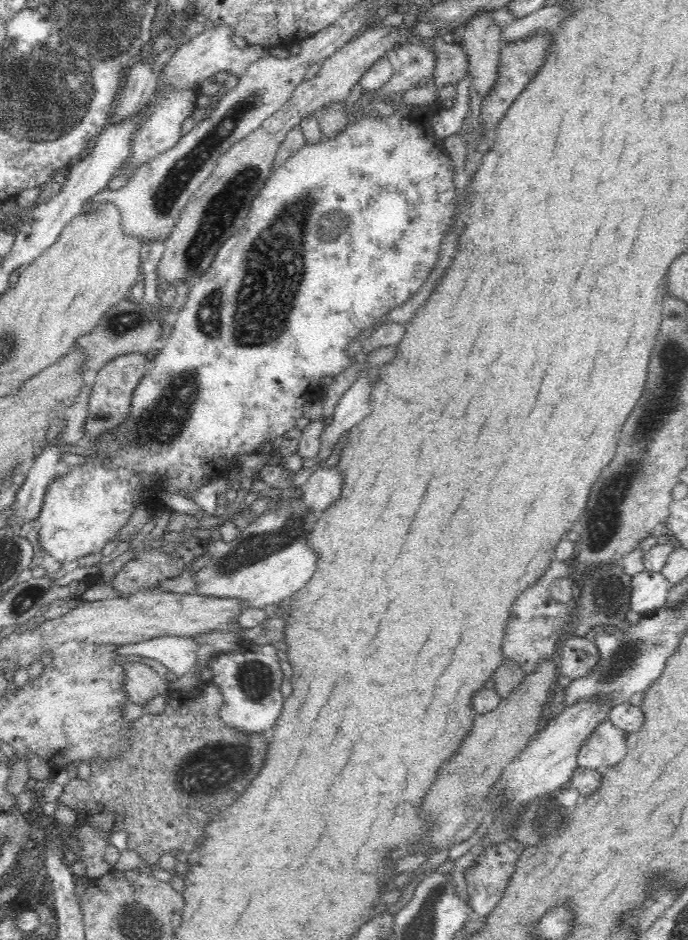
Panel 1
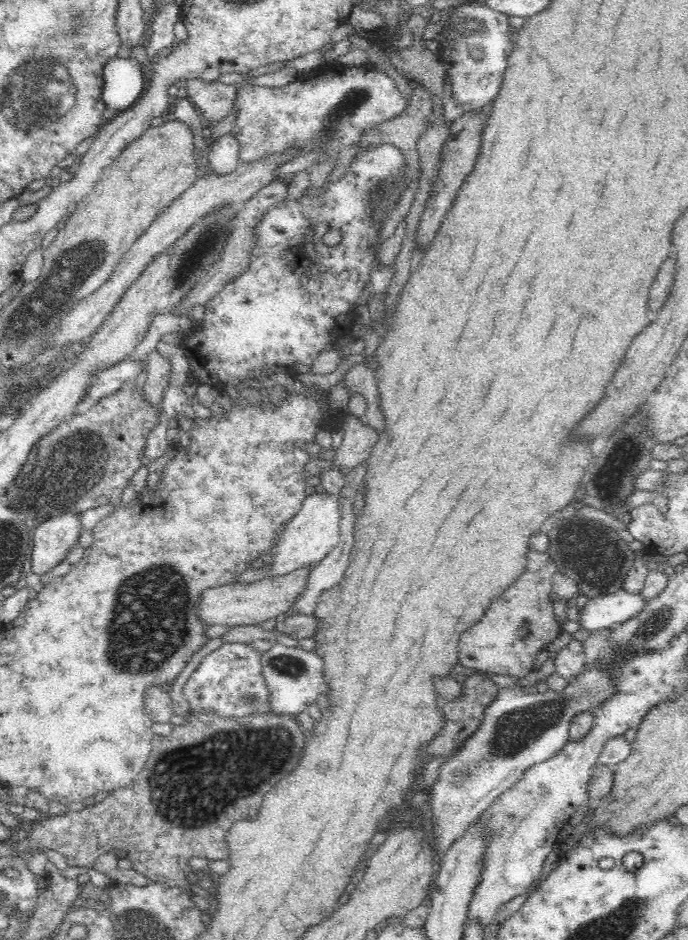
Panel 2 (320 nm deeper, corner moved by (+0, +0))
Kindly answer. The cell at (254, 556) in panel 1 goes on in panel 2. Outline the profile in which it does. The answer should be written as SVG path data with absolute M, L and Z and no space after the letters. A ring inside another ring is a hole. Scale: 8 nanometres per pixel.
M310 490L302 508L292 520L288 520L278 544L274 544L273 562L266 577L284 576L302 567L314 568L340 542L341 518L339 497L336 494L326 491L318 494Z

